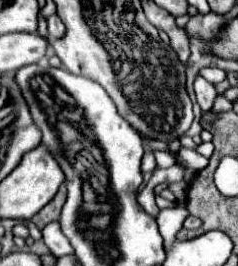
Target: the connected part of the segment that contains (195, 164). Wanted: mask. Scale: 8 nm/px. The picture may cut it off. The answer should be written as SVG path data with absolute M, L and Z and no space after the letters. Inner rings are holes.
M179 148L177 156L179 156L179 160L185 162L187 168L191 168L195 172L199 172L201 168L205 168L205 164L207 164L207 158L203 154L199 154L197 150L193 150L193 148Z

